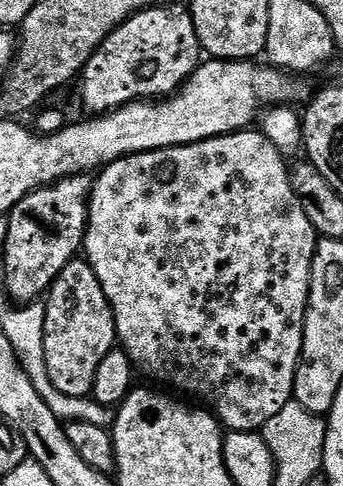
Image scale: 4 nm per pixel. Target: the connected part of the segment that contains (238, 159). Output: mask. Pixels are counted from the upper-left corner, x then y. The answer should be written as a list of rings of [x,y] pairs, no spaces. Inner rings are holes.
[[[262,131],[251,132],[226,133],[223,137],[210,137],[192,145],[174,145],[171,149],[154,149],[148,153],[134,153],[128,157],[123,157],[119,161],[115,161],[112,165],[103,166],[102,169],[98,170],[91,187],[91,195],[87,203],[87,235],[83,239],[85,259],[93,267],[97,279],[109,299],[111,310],[115,316],[115,331],[118,344],[126,349],[127,357],[130,359],[132,366],[138,372],[140,369],[145,376],[152,377],[153,380],[160,381],[163,385],[168,385],[168,387],[163,386],[168,390],[176,389],[176,391],[171,390],[176,394],[188,393],[189,396],[196,397],[199,400],[196,402],[202,403],[219,418],[224,430],[237,433],[253,433],[262,430],[263,425],[269,423],[269,419],[273,419],[273,415],[277,415],[277,411],[281,411],[281,407],[288,405],[295,396],[295,372],[299,366],[299,356],[303,346],[303,324],[307,314],[307,300],[309,299],[309,287],[311,286],[311,261],[315,257],[315,247],[317,244],[317,234],[313,223],[309,223],[309,218],[305,215],[305,211],[301,211],[301,203],[297,199],[297,195],[293,195],[289,167],[287,163],[283,163],[285,161],[284,154],[279,153],[277,147],[273,143],[269,143],[269,139],[265,139]]]

